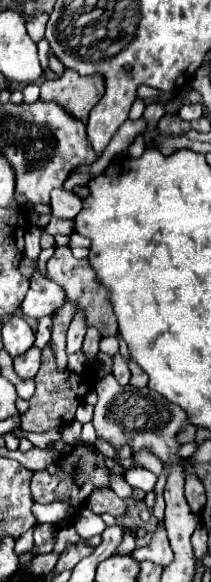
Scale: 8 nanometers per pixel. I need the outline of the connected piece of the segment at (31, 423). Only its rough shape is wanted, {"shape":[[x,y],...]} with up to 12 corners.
{"shape":[[42,350],[36,392],[20,428],[42,433],[75,420],[90,386]]}

